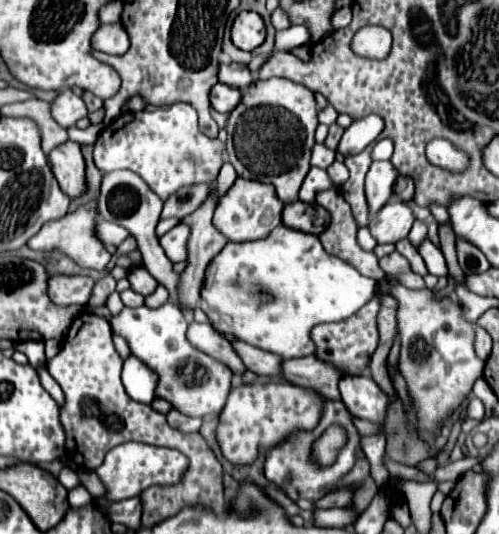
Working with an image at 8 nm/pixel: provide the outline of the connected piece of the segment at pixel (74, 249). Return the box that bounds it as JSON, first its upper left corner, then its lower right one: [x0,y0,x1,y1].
[28,203,110,271]

